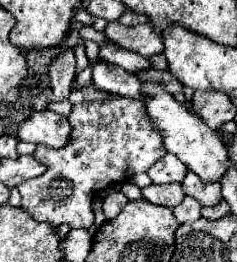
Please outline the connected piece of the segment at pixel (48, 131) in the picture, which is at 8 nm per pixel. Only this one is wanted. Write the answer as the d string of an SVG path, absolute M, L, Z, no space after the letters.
M33 111L31 117L17 127L19 139L35 145L47 145L51 149L61 149L69 143L71 125L65 115L53 111Z

